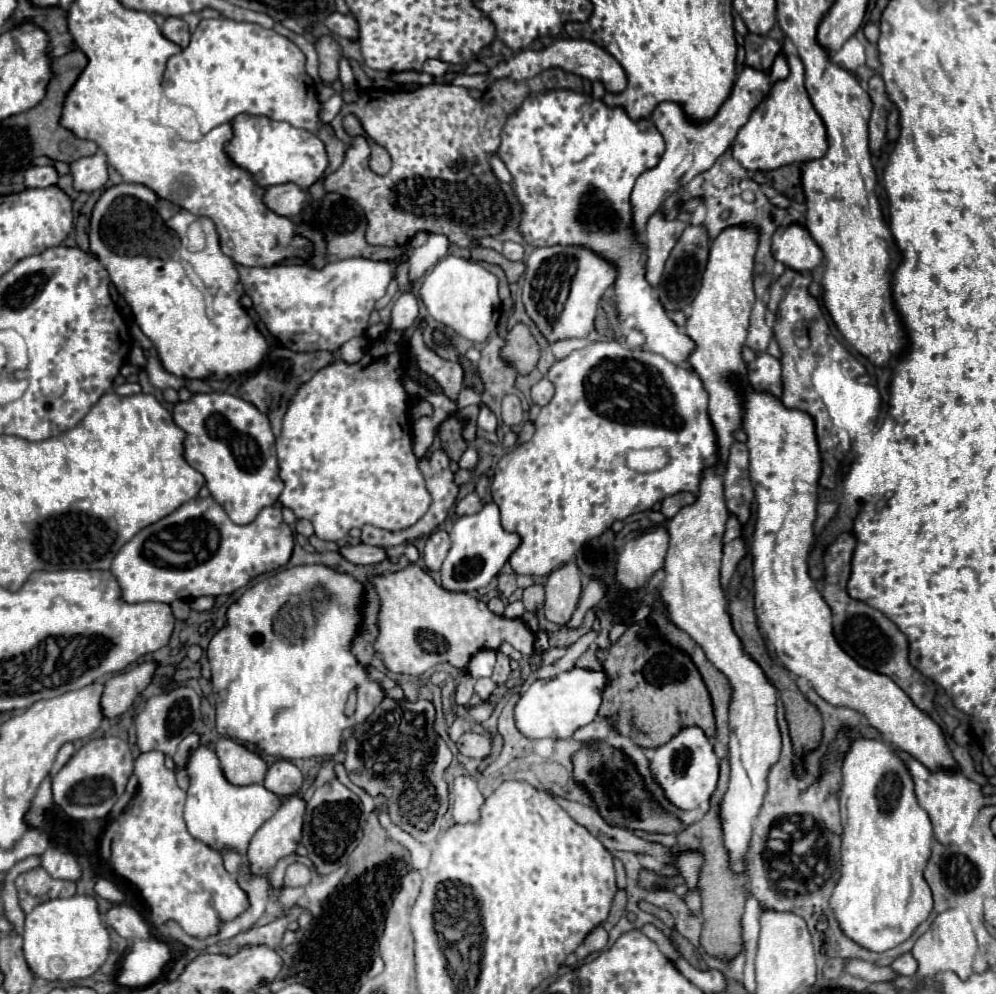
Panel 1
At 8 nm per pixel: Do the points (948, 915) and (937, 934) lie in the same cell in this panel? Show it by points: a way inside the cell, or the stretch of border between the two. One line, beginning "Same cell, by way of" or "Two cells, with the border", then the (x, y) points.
Same cell, by way of (945, 925)

